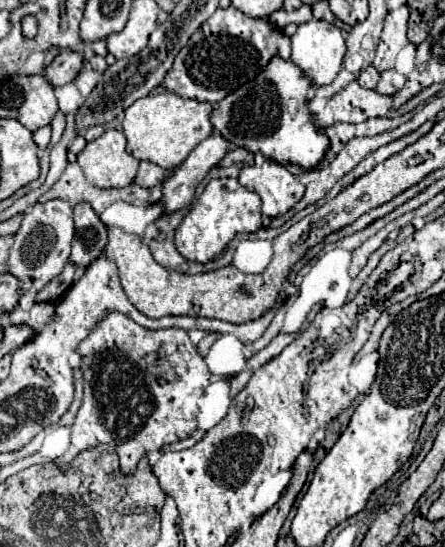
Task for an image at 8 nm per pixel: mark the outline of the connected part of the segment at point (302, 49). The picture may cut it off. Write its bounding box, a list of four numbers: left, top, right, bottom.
[291,19,345,87]

